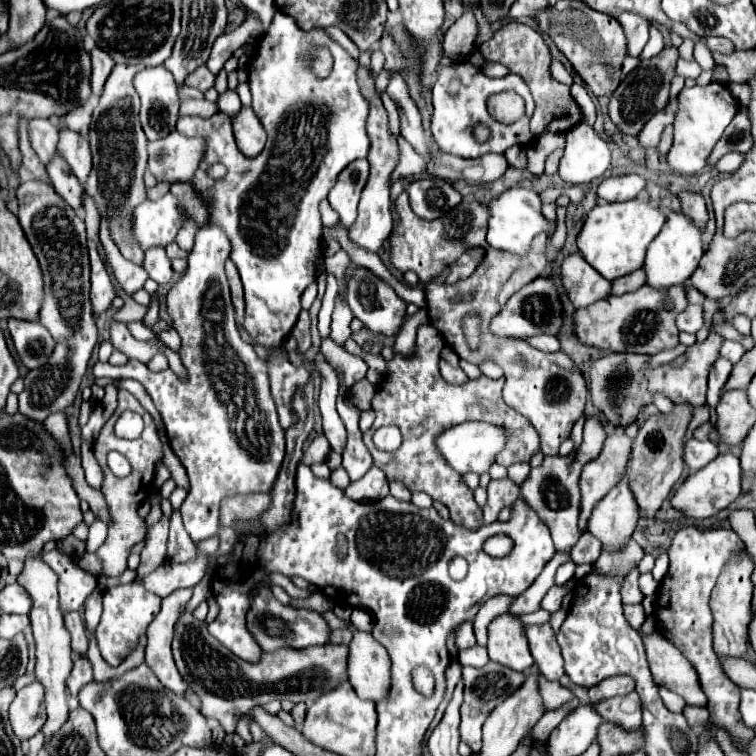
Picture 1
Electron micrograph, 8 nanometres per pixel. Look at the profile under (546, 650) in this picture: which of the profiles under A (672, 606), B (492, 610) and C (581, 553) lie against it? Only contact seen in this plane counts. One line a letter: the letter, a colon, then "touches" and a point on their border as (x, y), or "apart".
A: apart
B: apart
C: apart

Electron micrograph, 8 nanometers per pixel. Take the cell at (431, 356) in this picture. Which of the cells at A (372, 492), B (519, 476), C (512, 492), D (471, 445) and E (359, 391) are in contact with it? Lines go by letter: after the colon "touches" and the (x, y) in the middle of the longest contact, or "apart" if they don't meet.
A: touches (382, 471)
B: touches (517, 463)
C: touches (482, 516)
D: touches (464, 422)
E: touches (373, 397)

